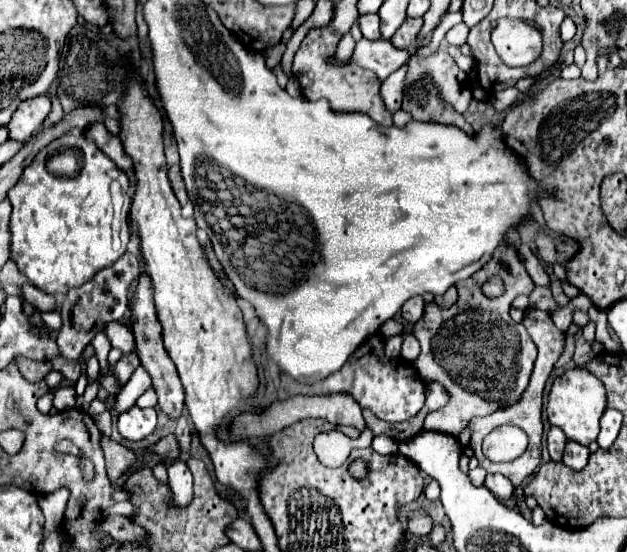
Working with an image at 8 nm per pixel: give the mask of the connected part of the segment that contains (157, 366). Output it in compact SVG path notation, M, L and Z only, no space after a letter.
M142 264L142 274L138 278L138 288L134 298L130 300L130 320L132 320L132 332L136 336L136 350L138 350L138 358L142 362L142 366L148 370L150 378L152 378L152 386L158 394L158 406L170 416L170 418L178 418L182 414L184 408L184 390L176 372L176 366L172 364L168 352L162 346L162 328L160 322L156 318L156 308L154 308L154 300L152 300L152 284L148 274L144 272L144 264Z

